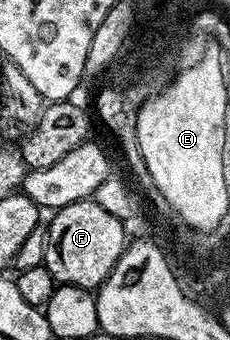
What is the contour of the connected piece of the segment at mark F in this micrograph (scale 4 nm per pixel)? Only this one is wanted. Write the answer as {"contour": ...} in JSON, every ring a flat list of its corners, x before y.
{"contour":[[93,198,73,201,70,205,57,209,51,216,54,217,51,218,50,225,45,225,44,228,44,267,53,274,58,284,97,289,108,278,112,266,116,266,120,254,126,249,127,225,104,210]]}

